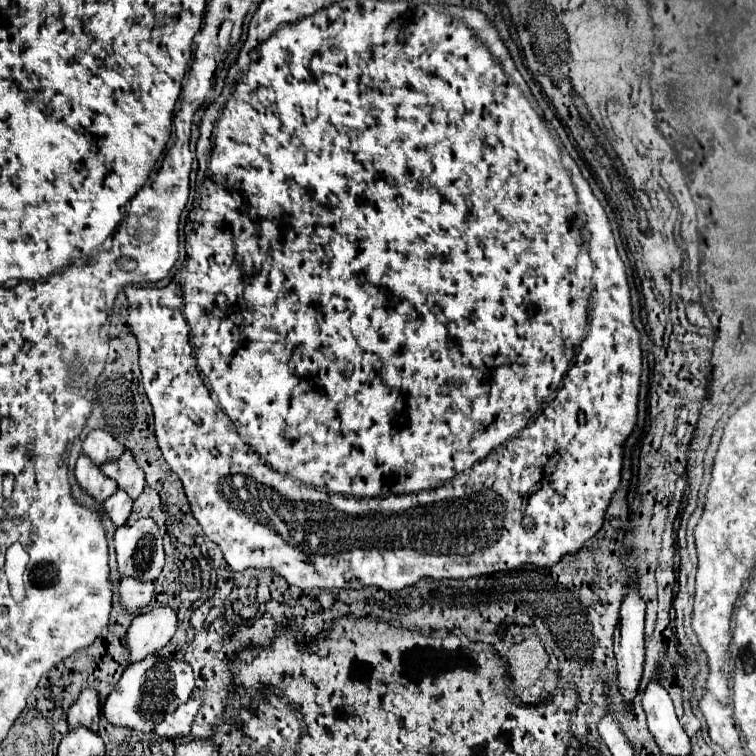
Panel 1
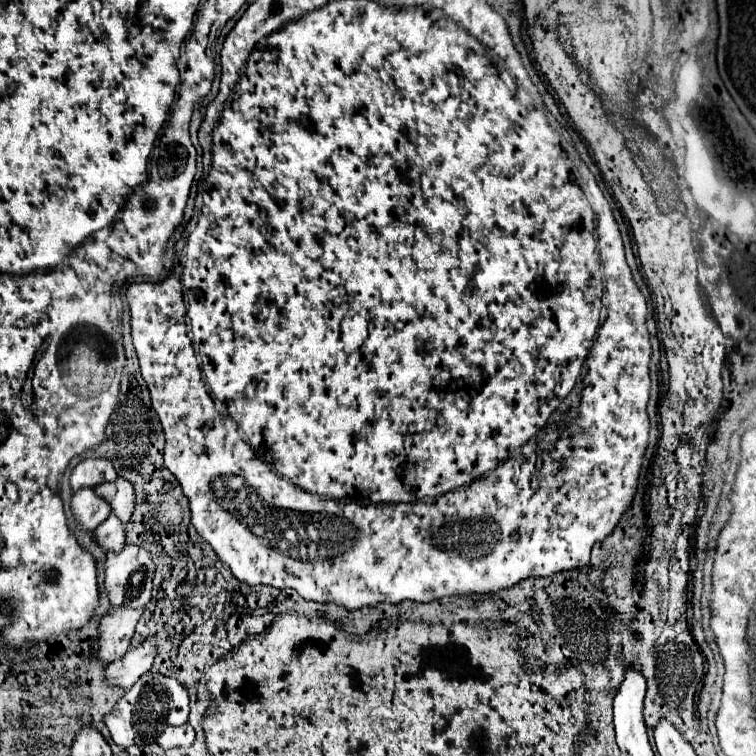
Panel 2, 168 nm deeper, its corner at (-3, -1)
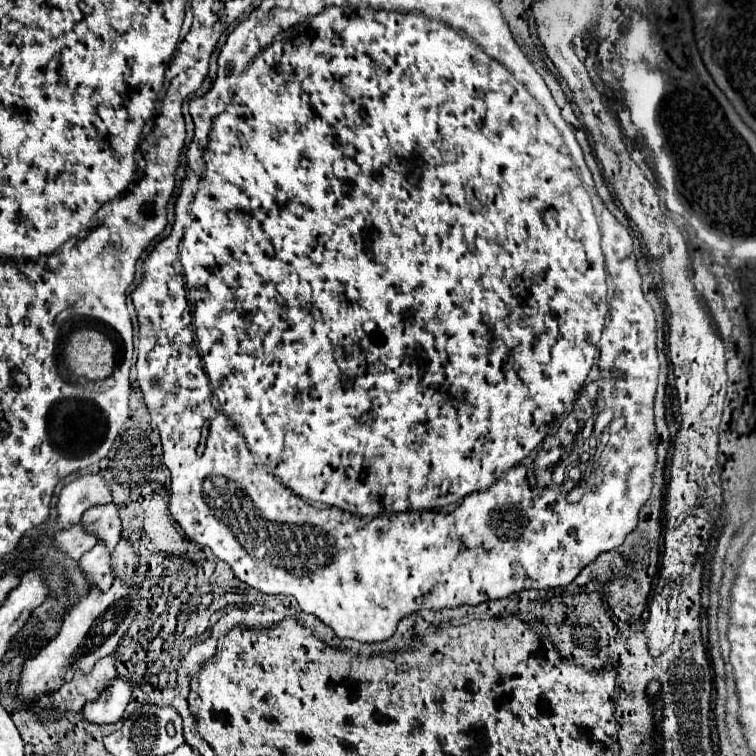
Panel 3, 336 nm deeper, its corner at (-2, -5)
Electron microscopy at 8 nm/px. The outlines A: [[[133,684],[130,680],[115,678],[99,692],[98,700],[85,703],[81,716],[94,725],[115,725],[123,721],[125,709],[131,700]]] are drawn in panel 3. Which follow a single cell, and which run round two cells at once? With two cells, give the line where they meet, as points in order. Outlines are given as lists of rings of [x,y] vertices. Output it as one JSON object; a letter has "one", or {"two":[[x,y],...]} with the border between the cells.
{"A":"one"}

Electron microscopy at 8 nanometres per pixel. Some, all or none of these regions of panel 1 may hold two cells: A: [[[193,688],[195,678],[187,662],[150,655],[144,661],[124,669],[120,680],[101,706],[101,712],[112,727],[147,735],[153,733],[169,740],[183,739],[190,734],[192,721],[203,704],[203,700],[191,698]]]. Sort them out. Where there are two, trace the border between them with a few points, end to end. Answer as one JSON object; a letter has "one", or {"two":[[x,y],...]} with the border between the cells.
{"A":{"two":[[191,698],[169,713],[152,730],[153,732]]}}

